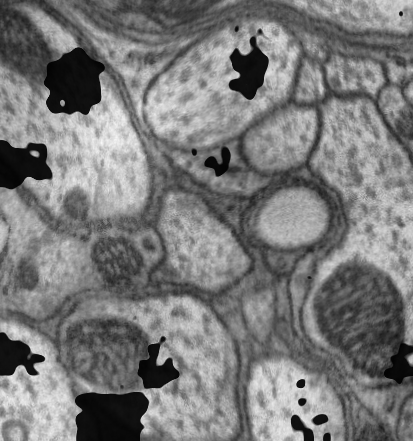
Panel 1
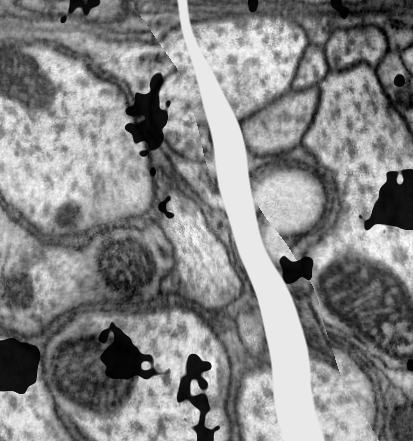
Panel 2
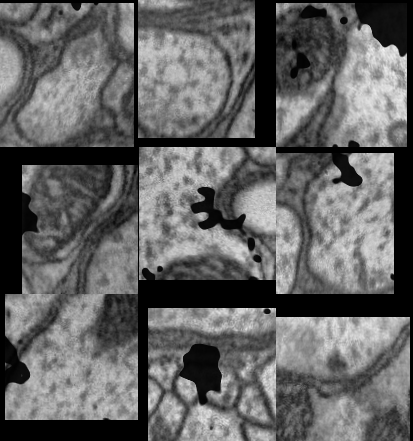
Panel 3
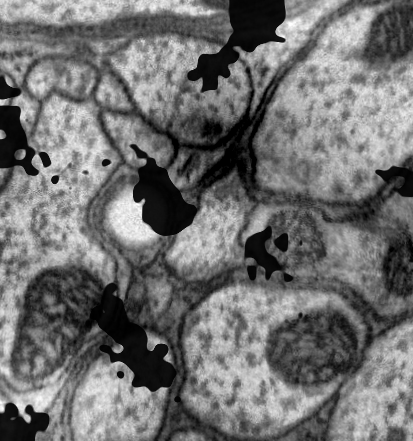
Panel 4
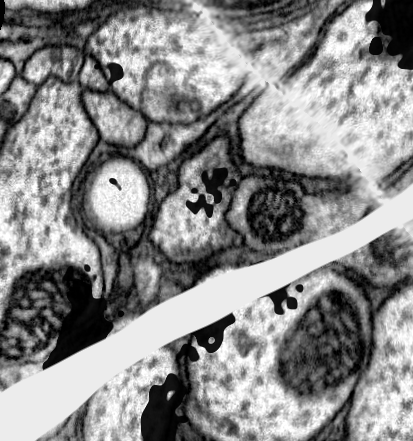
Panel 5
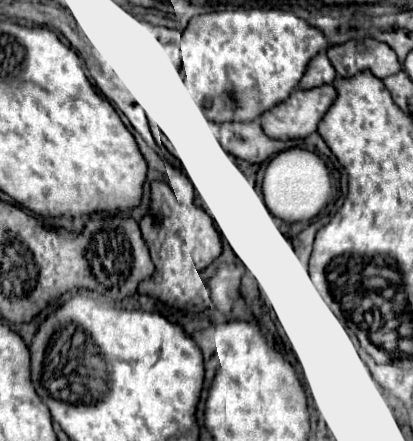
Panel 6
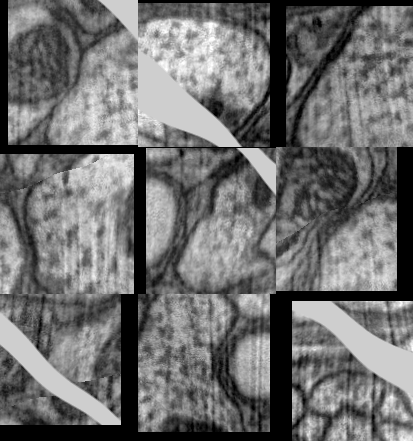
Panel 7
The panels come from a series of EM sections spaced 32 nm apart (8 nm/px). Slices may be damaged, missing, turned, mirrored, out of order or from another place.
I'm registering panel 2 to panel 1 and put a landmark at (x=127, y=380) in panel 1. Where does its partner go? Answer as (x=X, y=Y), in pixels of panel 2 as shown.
(x=112, y=407)

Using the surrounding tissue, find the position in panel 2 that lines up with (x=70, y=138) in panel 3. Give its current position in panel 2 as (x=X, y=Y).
(x=195, y=299)

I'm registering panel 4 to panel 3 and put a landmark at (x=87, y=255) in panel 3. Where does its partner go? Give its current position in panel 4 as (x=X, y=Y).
(x=73, y=380)

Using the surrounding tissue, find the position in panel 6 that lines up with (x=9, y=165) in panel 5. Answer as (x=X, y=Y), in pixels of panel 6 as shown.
(x=412, y=154)

